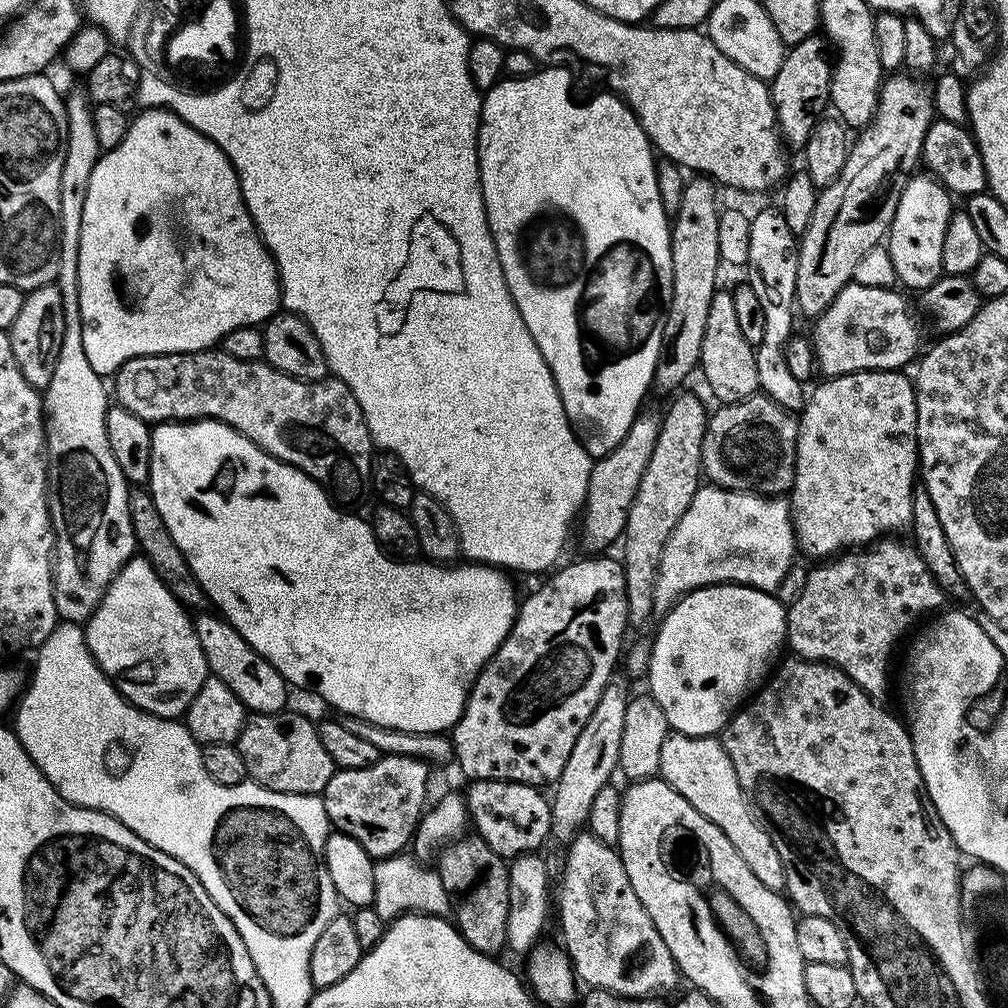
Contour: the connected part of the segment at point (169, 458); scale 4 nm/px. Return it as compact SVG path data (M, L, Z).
M218 420L155 425L152 428L152 458L147 487L151 491L154 506L158 506L158 514L162 514L162 522L166 522L166 530L170 530L170 538L178 542L178 550L182 550L198 582L202 582L209 601L220 607L219 615L228 621L230 627L238 630L248 645L262 658L266 658L266 662L270 662L270 666L274 666L274 670L278 670L278 674L282 674L289 685L313 688L330 707L344 712L345 717L360 717L380 727L412 733L443 733L451 729L464 713L464 704L468 701L468 692L472 689L476 675L502 646L516 621L518 596L516 600L516 588L511 580L513 577L507 571L479 562L456 562L445 566L435 562L405 562L389 556L376 541L372 525L367 519L359 520L356 516L339 512L331 504L333 501L329 493L306 473L263 452L242 433Z

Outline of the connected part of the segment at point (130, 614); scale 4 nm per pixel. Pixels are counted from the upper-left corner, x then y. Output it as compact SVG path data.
M143 554L133 555L125 562L123 570L112 579L100 605L83 625L83 630L84 640L96 665L115 683L128 703L152 716L160 716L164 720L183 717L190 702L194 702L194 694L202 690L202 682L209 678L206 654L202 650L202 642L198 642L196 625L189 609L170 594Z

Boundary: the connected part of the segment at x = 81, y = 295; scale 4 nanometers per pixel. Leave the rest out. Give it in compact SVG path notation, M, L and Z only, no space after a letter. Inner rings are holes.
M145 108L131 117L126 138L118 146L107 149L94 166L86 190L86 206L82 206L82 230L78 246L78 302L82 322L82 349L91 369L103 378L111 377L130 358L165 356L171 352L203 352L212 350L223 341L230 330L263 325L281 311L280 275L264 239L256 230L256 223L242 198L236 168L226 154L210 138L187 124L171 108Z

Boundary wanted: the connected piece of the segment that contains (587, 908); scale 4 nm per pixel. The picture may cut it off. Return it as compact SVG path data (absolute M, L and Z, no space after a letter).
M581 830L577 836L568 843L564 856L564 873L560 876L560 932L564 935L562 947L567 952L568 957L572 960L572 969L576 972L581 981L588 983L589 989L604 988L608 992L615 992L617 996L627 996L629 998L656 998L660 992L668 992L675 986L678 981L678 969L666 942L662 942L662 934L650 922L650 914L646 914L646 906L638 902L638 894L634 894L634 886L630 886L630 878L626 878L626 870L620 861L620 853L613 845L602 842L595 834L587 830Z

